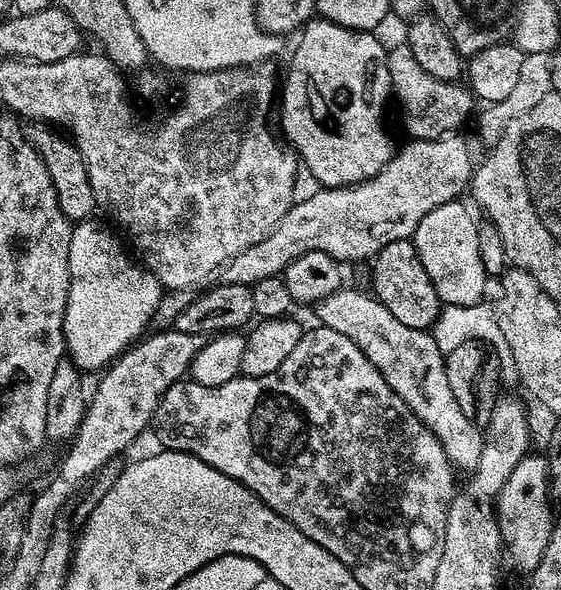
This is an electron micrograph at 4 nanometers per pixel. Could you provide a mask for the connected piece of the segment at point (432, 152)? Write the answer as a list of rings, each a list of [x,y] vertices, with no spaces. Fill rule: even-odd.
[[[459,135],[438,137],[435,141],[406,142],[403,150],[392,156],[391,162],[370,181],[362,181],[360,185],[352,185],[345,189],[320,188],[320,193],[312,197],[296,200],[278,225],[271,230],[270,235],[261,239],[253,247],[241,251],[232,261],[222,266],[222,284],[252,285],[257,279],[265,279],[282,274],[283,268],[293,259],[305,255],[309,251],[325,251],[330,257],[340,263],[346,261],[363,261],[374,258],[383,250],[383,246],[394,241],[405,241],[415,236],[415,229],[425,215],[434,208],[441,207],[460,196],[459,192],[468,188],[473,176],[473,161],[471,165],[471,149],[459,138]]]

